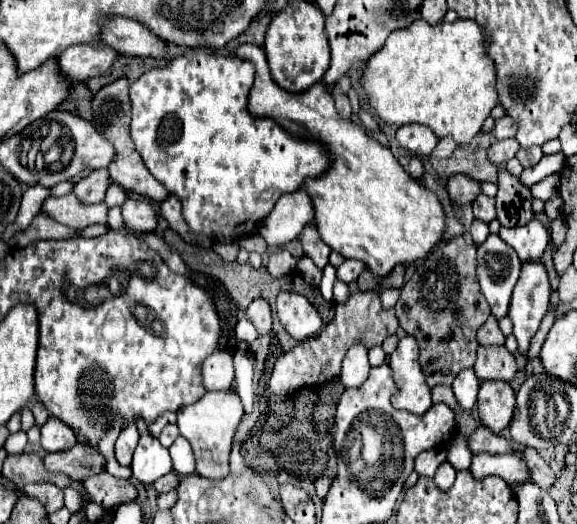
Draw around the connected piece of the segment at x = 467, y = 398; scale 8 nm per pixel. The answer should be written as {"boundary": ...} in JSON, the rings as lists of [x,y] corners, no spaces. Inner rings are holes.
{"boundary":[[[473,369],[461,371],[457,375],[457,379],[453,381],[453,393],[455,393],[459,405],[467,411],[473,409],[473,405],[477,401],[477,391],[479,391],[479,379]]]}

